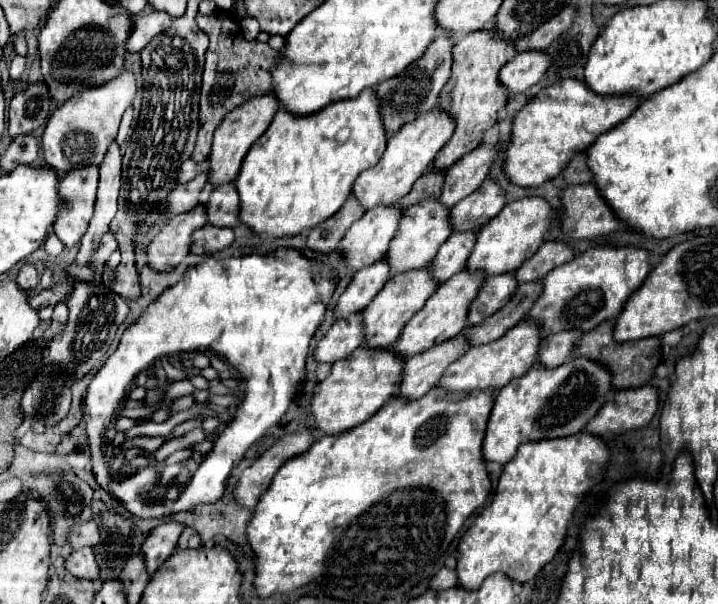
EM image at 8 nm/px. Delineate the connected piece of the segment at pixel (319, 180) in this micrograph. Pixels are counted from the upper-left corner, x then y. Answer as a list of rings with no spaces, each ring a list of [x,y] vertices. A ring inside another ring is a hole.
[[[364,89],[356,99],[342,99],[332,105],[326,105],[322,111],[312,115],[294,115],[286,109],[280,109],[266,133],[250,147],[244,157],[240,175],[236,179],[236,189],[240,193],[240,217],[242,221],[260,237],[290,237],[302,231],[308,231],[344,205],[352,195],[356,177],[378,163],[386,149],[386,129],[380,115],[380,101],[374,89]]]

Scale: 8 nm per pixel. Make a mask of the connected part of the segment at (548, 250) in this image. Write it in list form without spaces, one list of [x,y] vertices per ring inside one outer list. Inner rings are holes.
[[[546,241],[542,245],[542,249],[538,249],[538,253],[534,257],[530,257],[530,261],[526,261],[520,269],[514,271],[514,275],[518,277],[520,283],[542,279],[554,267],[558,267],[562,263],[568,263],[574,257],[576,257],[576,251],[574,251],[574,247],[570,243]]]

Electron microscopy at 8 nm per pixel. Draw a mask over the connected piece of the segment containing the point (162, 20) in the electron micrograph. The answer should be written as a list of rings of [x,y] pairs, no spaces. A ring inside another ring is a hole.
[[[146,11],[142,13],[136,21],[134,21],[134,29],[132,29],[132,37],[128,37],[126,49],[130,53],[134,51],[142,51],[148,41],[160,33],[164,33],[170,25],[172,25],[172,17],[166,11]]]

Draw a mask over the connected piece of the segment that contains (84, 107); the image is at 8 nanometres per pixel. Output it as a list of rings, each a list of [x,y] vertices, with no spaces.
[[[124,71],[118,79],[108,81],[102,87],[86,89],[78,97],[62,103],[48,119],[42,135],[42,151],[46,163],[58,173],[68,173],[82,165],[100,165],[108,147],[116,139],[120,119],[126,109],[132,107],[136,97],[136,79],[132,71]]]

